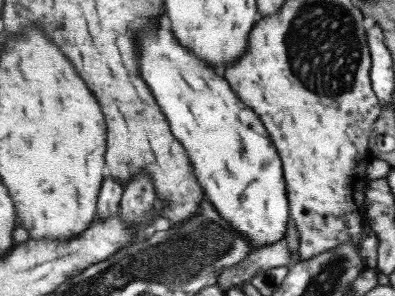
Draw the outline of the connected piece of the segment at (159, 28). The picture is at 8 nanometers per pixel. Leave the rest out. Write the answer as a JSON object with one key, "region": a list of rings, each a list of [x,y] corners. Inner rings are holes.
{"region":[[[159,20],[139,32],[139,51],[142,54],[142,75],[150,85],[155,99],[166,113],[171,130],[186,146],[195,166],[198,182],[205,189],[206,198],[231,223],[236,231],[257,247],[270,246],[283,240],[290,214],[290,197],[282,158],[278,154],[267,126],[253,108],[243,102],[225,74],[219,73],[207,60],[183,46],[173,29],[165,29]]]}

